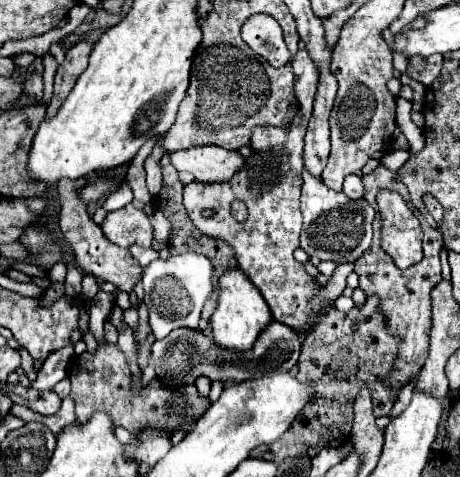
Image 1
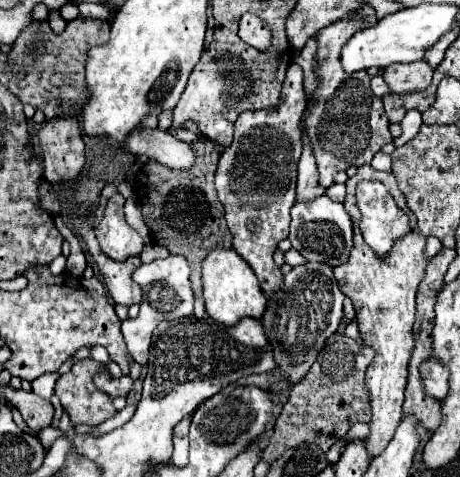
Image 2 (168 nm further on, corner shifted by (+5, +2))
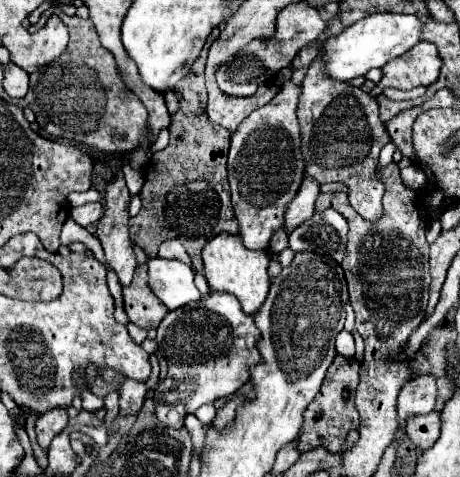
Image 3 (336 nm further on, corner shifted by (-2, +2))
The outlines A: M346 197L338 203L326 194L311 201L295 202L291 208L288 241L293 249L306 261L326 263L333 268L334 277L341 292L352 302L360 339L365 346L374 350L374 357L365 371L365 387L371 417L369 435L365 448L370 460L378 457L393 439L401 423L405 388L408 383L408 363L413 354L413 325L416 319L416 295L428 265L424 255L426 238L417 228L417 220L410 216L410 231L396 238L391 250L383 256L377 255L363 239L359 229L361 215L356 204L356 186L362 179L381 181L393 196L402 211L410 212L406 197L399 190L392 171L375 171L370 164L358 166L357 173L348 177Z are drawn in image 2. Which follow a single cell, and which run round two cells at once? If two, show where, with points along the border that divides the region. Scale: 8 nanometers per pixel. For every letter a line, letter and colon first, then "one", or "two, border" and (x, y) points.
A: two, border (342, 202), (353, 229), (352, 246), (346, 259), (332, 267)

